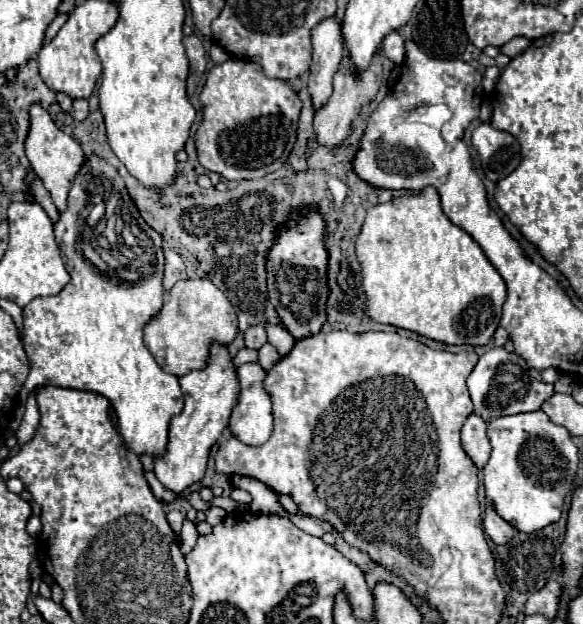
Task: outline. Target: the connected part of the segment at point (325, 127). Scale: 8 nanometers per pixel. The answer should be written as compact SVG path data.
M376 51L376 55L372 57L372 63L362 73L356 71L356 67L350 61L350 55L344 53L344 57L340 61L340 67L334 75L334 93L324 107L316 109L314 131L316 131L318 141L322 145L338 145L350 133L352 121L358 117L362 105L366 105L370 99L374 99L380 83L382 83L382 53L380 51Z

